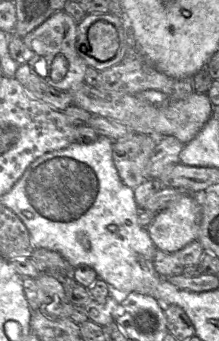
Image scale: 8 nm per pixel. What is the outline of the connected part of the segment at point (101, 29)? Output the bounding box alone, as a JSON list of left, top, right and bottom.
[88,21,119,61]

